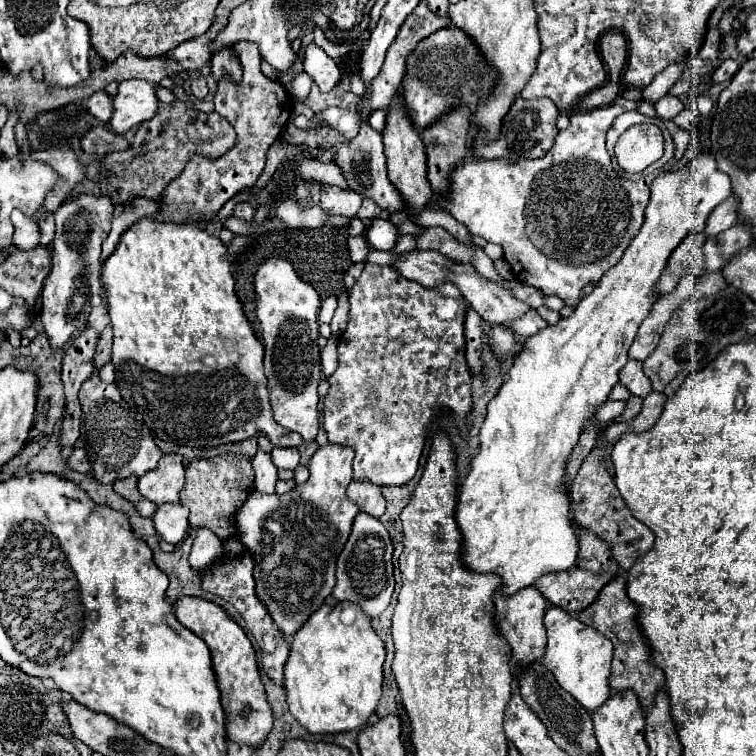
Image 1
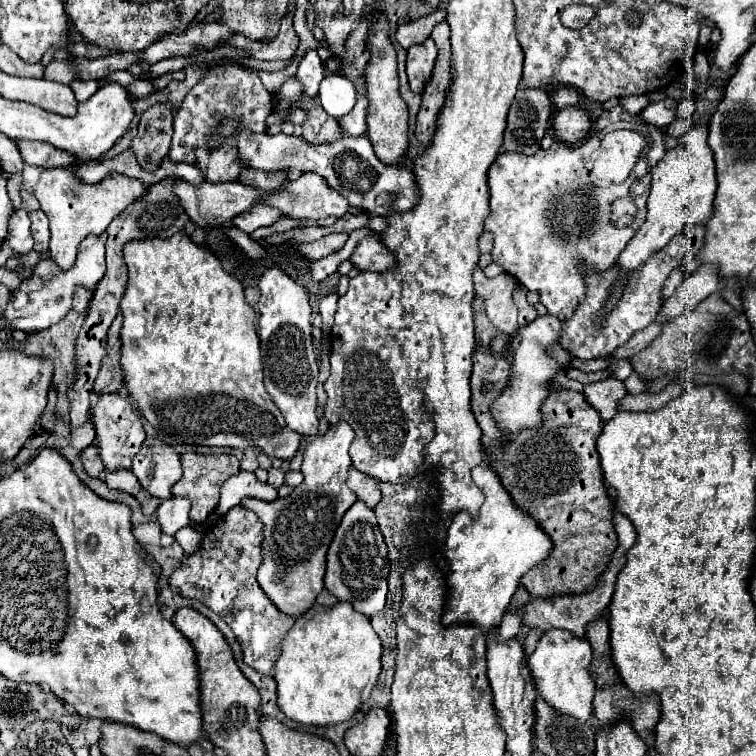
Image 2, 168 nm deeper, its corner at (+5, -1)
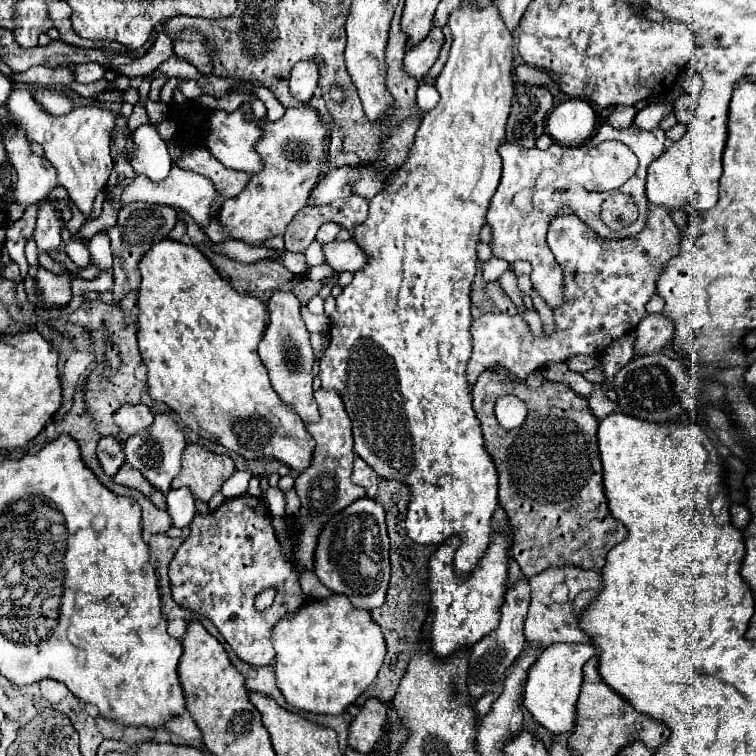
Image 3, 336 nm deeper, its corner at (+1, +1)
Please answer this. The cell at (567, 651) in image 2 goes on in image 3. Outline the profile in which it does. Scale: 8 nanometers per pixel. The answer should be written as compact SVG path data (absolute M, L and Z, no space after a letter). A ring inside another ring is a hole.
M551 644L543 648L535 664L529 668L525 682L525 706L533 718L553 734L571 732L577 722L577 700L583 682L583 666L595 656L593 644Z

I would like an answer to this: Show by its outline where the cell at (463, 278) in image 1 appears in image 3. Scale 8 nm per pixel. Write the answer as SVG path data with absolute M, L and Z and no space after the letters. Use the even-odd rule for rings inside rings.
M353 238L347 242L325 244L323 252L325 252L325 262L329 262L335 272L343 272L343 270L357 272L369 262L367 252Z

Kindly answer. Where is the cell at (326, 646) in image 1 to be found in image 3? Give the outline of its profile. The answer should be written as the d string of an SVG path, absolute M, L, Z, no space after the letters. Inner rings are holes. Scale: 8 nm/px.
M333 594L333 598L327 598L325 602L307 602L301 610L287 614L273 628L273 646L277 652L277 686L287 704L313 714L343 714L347 706L351 706L373 684L385 658L385 640L379 626L371 620L371 614L357 610L349 598L341 594Z

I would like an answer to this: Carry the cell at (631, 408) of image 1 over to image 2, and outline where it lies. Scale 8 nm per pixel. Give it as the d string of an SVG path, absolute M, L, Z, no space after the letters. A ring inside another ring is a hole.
M605 378L593 384L587 384L583 390L587 402L601 414L603 420L611 420L619 410L617 402L627 394L625 384L617 378Z

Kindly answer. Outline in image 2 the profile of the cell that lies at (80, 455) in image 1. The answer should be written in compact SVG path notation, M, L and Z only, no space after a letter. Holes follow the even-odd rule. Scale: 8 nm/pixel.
M91 444L91 446L87 446L83 452L81 452L81 462L83 462L83 466L85 466L85 472L89 474L89 476L101 476L103 472L105 472L105 468L103 468L103 464L101 464L101 456L97 456L97 446L95 444Z

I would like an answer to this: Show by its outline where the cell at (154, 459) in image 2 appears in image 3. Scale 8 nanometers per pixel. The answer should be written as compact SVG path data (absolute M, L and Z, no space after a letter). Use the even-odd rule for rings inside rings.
M157 414L155 422L143 430L141 434L135 434L125 442L125 456L127 462L133 464L155 488L159 488L163 494L171 490L171 480L181 472L181 454L185 450L185 434L177 426L177 422L171 416Z

